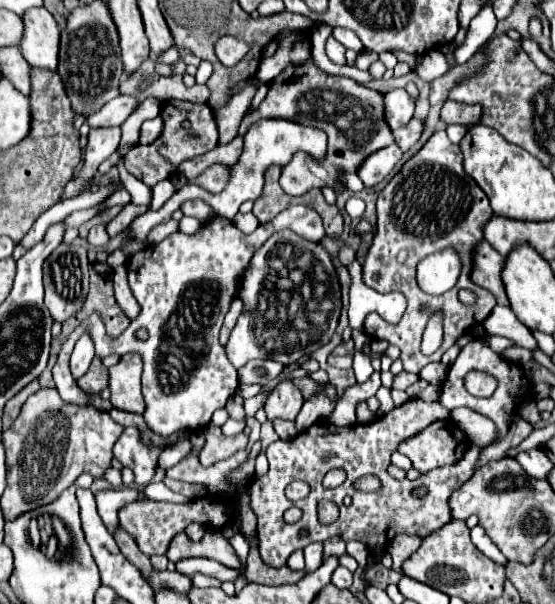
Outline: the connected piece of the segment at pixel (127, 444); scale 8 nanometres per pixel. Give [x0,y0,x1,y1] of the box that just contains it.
[114,427,161,486]

